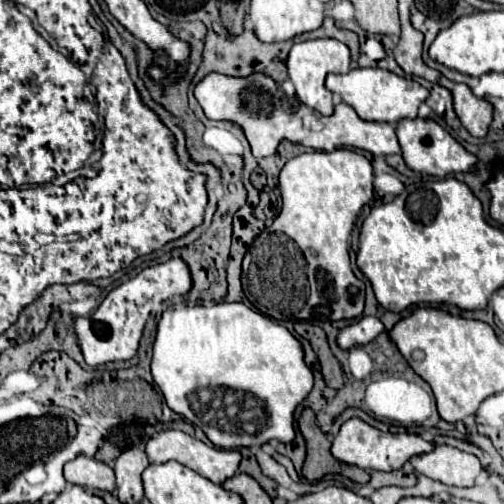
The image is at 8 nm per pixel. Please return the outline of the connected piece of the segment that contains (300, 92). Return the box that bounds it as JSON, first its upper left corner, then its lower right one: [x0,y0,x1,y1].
[287,38,349,116]

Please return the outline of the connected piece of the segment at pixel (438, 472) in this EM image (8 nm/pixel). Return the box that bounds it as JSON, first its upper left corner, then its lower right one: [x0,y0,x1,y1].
[411,446,483,486]

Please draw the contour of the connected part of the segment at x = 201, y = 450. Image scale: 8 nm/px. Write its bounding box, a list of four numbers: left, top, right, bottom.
[147,430,241,484]

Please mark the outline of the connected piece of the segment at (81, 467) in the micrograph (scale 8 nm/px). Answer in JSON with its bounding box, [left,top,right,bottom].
[65,456,115,490]

